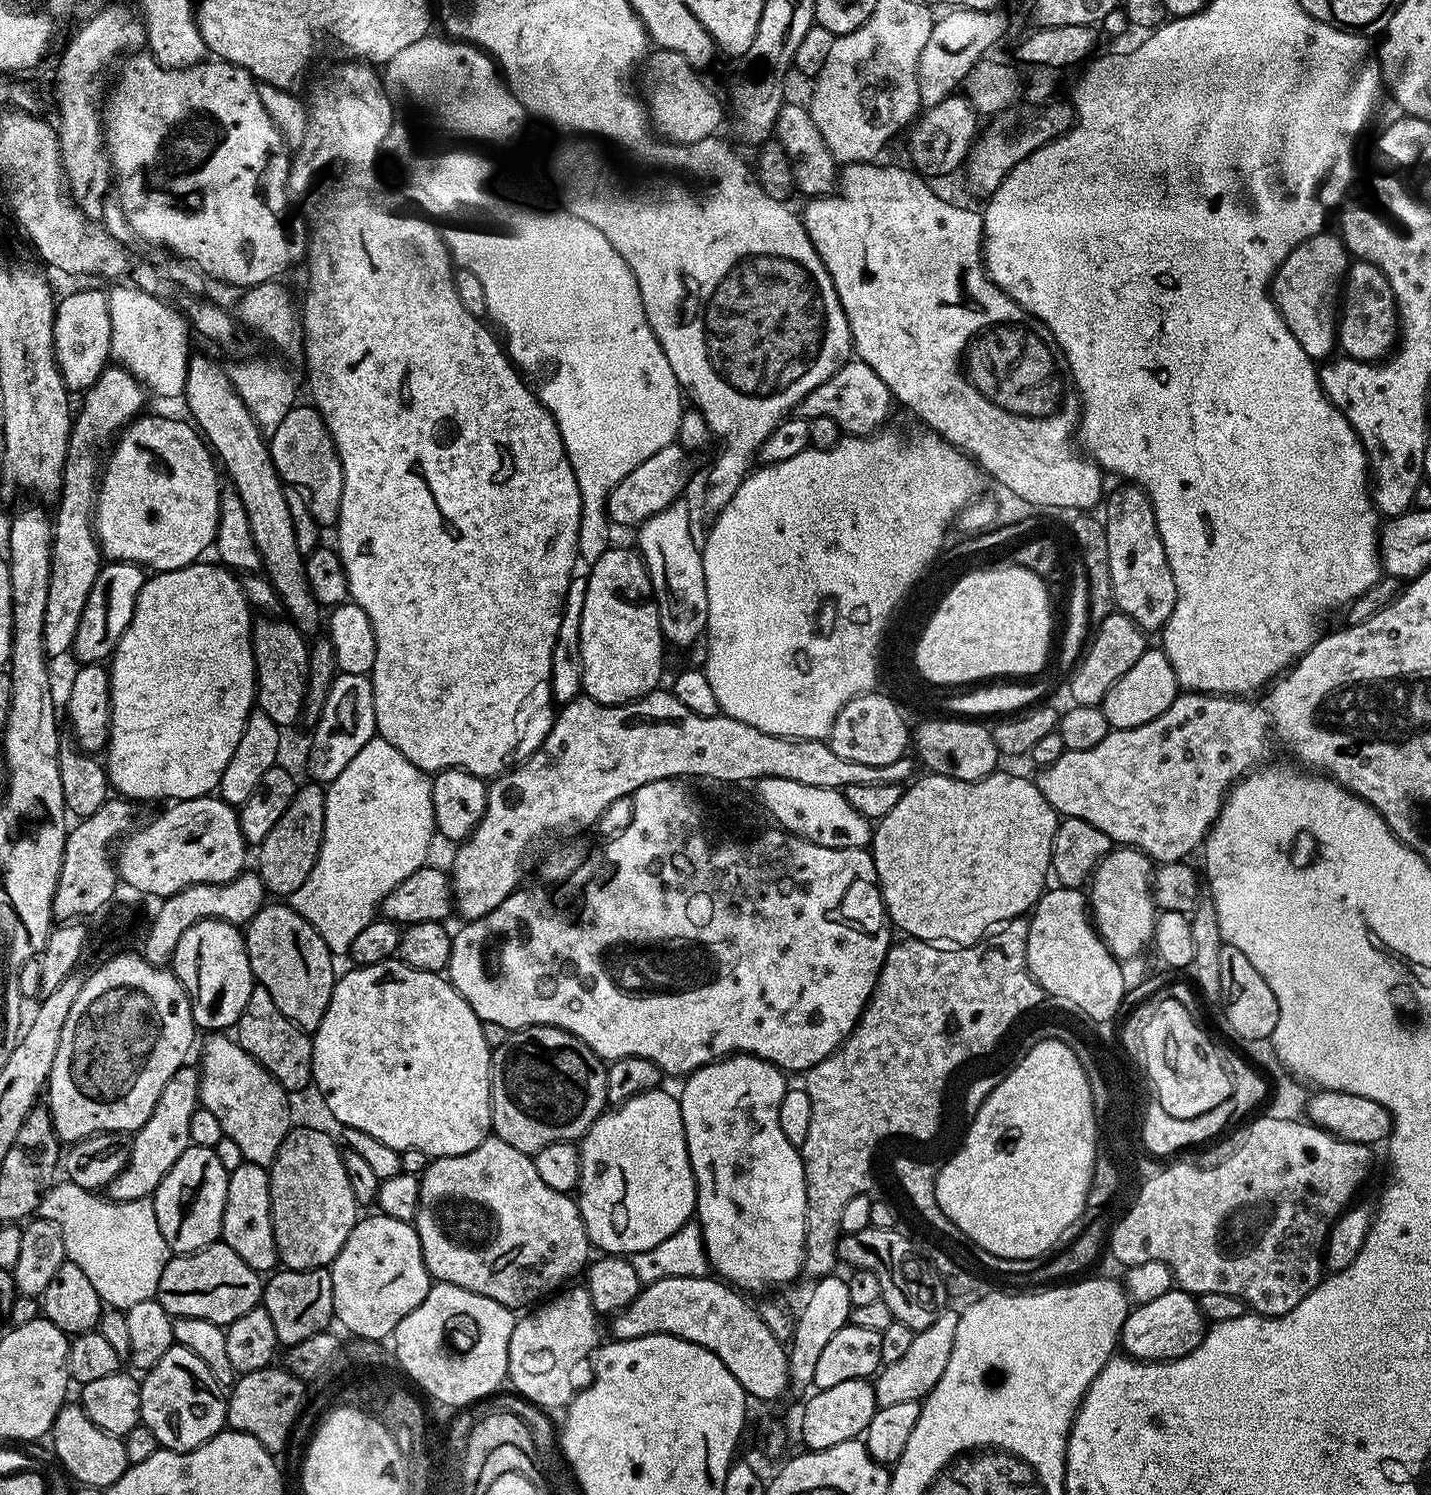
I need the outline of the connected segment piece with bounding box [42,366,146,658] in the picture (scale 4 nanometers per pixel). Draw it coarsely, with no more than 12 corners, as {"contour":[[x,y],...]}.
{"contour":[[109,366],[72,421],[42,642],[67,657],[102,567],[98,485],[146,389]]}

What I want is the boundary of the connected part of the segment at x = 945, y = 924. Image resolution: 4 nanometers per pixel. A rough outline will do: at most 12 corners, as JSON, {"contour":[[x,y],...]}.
{"contour":[[924,774],[874,824],[888,919],[952,946],[1031,913],[1058,813]]}

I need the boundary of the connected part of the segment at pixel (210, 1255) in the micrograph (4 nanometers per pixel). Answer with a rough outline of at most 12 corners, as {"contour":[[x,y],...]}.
{"contour":[[217,1242],[173,1255],[155,1299],[226,1326],[262,1300],[262,1276]]}

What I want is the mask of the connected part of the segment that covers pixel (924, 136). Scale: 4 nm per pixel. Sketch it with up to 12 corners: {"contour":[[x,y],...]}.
{"contour":[[967,95],[947,96],[915,123],[910,164],[948,176],[978,139]]}

